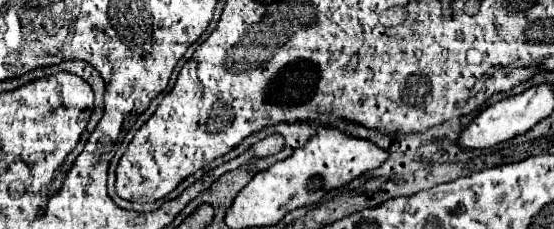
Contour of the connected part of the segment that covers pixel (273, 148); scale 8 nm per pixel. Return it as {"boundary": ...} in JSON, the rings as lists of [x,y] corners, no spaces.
{"boundary":[[[271,134],[271,136],[265,136],[263,140],[259,140],[257,144],[253,144],[251,150],[253,150],[255,158],[263,158],[269,154],[277,154],[283,148],[283,144],[285,144],[285,140],[281,134]]]}

